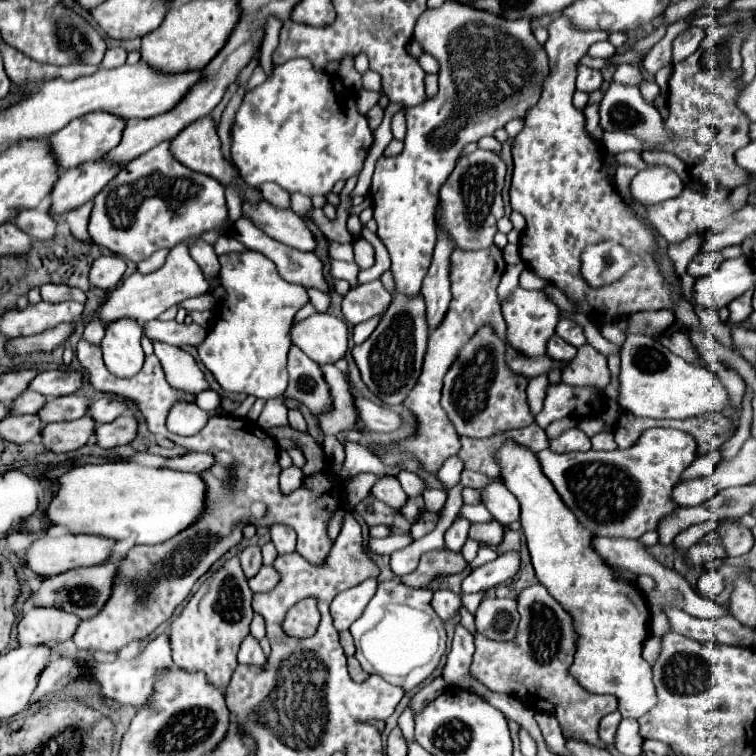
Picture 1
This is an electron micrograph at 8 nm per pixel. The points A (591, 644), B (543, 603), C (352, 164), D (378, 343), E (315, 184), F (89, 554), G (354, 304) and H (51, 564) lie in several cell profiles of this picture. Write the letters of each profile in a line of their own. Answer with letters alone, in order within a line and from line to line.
A
B
C E
D
F H
G

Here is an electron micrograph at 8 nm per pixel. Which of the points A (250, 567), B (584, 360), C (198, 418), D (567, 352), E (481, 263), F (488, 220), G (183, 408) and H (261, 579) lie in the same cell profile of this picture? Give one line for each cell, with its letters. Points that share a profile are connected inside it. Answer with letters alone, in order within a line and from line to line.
A
B
C G
D
E
F
H

